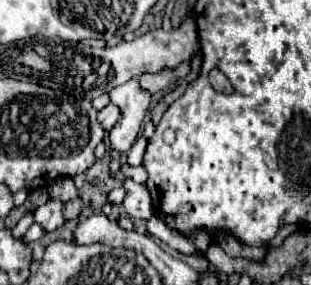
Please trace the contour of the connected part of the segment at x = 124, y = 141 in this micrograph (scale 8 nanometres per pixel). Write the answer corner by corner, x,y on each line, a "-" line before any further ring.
130,79
128,83
118,85
110,91
110,101
122,111
120,121
108,133
110,145
112,149
128,151
142,131
146,111
150,107
150,93
140,89
138,79

